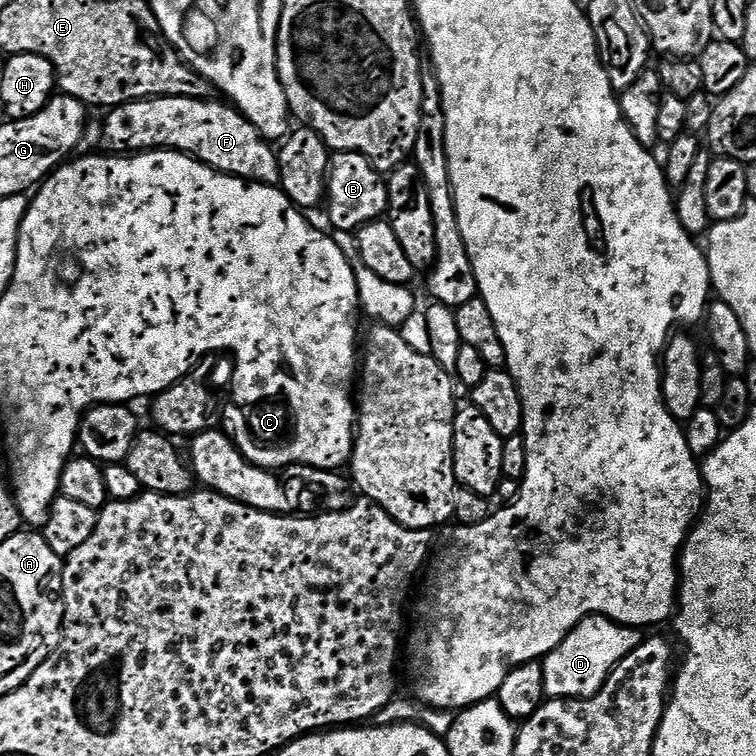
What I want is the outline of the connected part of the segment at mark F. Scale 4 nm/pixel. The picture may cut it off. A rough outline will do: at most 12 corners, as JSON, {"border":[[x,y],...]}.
{"border":[[155,96],[105,115],[101,149],[182,152],[279,185],[277,149],[235,107]]}

